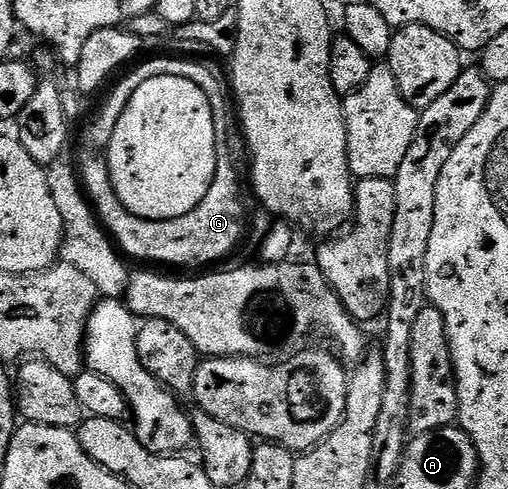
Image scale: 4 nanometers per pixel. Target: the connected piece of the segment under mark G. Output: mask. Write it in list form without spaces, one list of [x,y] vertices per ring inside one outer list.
[[[227,155],[220,156],[217,167],[215,168],[215,178],[213,183],[209,187],[209,191],[205,195],[205,199],[201,199],[201,203],[197,203],[197,207],[193,207],[193,211],[189,211],[189,215],[181,215],[177,219],[165,219],[164,221],[150,221],[149,219],[141,219],[137,215],[130,213],[126,207],[120,201],[89,201],[91,208],[94,210],[95,216],[98,218],[98,224],[103,227],[104,230],[109,234],[110,240],[114,242],[116,246],[124,254],[128,253],[131,257],[136,257],[139,261],[152,261],[152,266],[163,267],[159,265],[207,265],[203,267],[211,267],[214,261],[222,259],[226,253],[231,253],[235,249],[235,244],[243,237],[243,197],[239,194],[239,173],[231,166],[231,161],[227,158]]]

